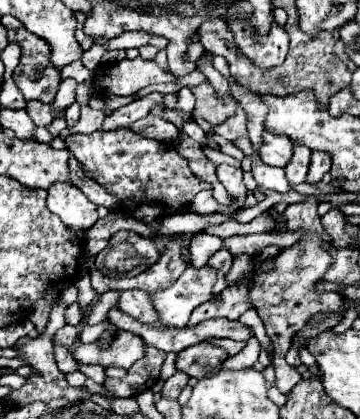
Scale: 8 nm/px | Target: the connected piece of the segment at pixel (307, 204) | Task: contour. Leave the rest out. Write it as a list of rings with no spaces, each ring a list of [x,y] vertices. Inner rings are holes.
[[[308,196],[304,202],[290,204],[284,212],[287,228],[291,231],[300,229],[304,232],[304,236],[296,244],[280,250],[276,256],[268,258],[268,260],[254,260],[244,278],[250,300],[252,300],[254,308],[258,310],[258,316],[262,318],[262,322],[266,326],[266,334],[270,336],[272,346],[274,346],[272,366],[276,370],[276,386],[280,388],[282,394],[288,394],[302,380],[302,376],[292,366],[288,366],[284,360],[296,332],[304,328],[304,324],[308,322],[310,316],[314,316],[318,312],[338,312],[344,302],[340,294],[330,294],[330,292],[314,294],[314,290],[310,290],[310,286],[314,286],[314,282],[322,280],[322,276],[332,266],[332,252],[324,248],[324,244],[326,244],[326,240],[322,238],[324,228],[320,224],[320,216],[318,216],[316,208],[318,208],[316,196]]]

